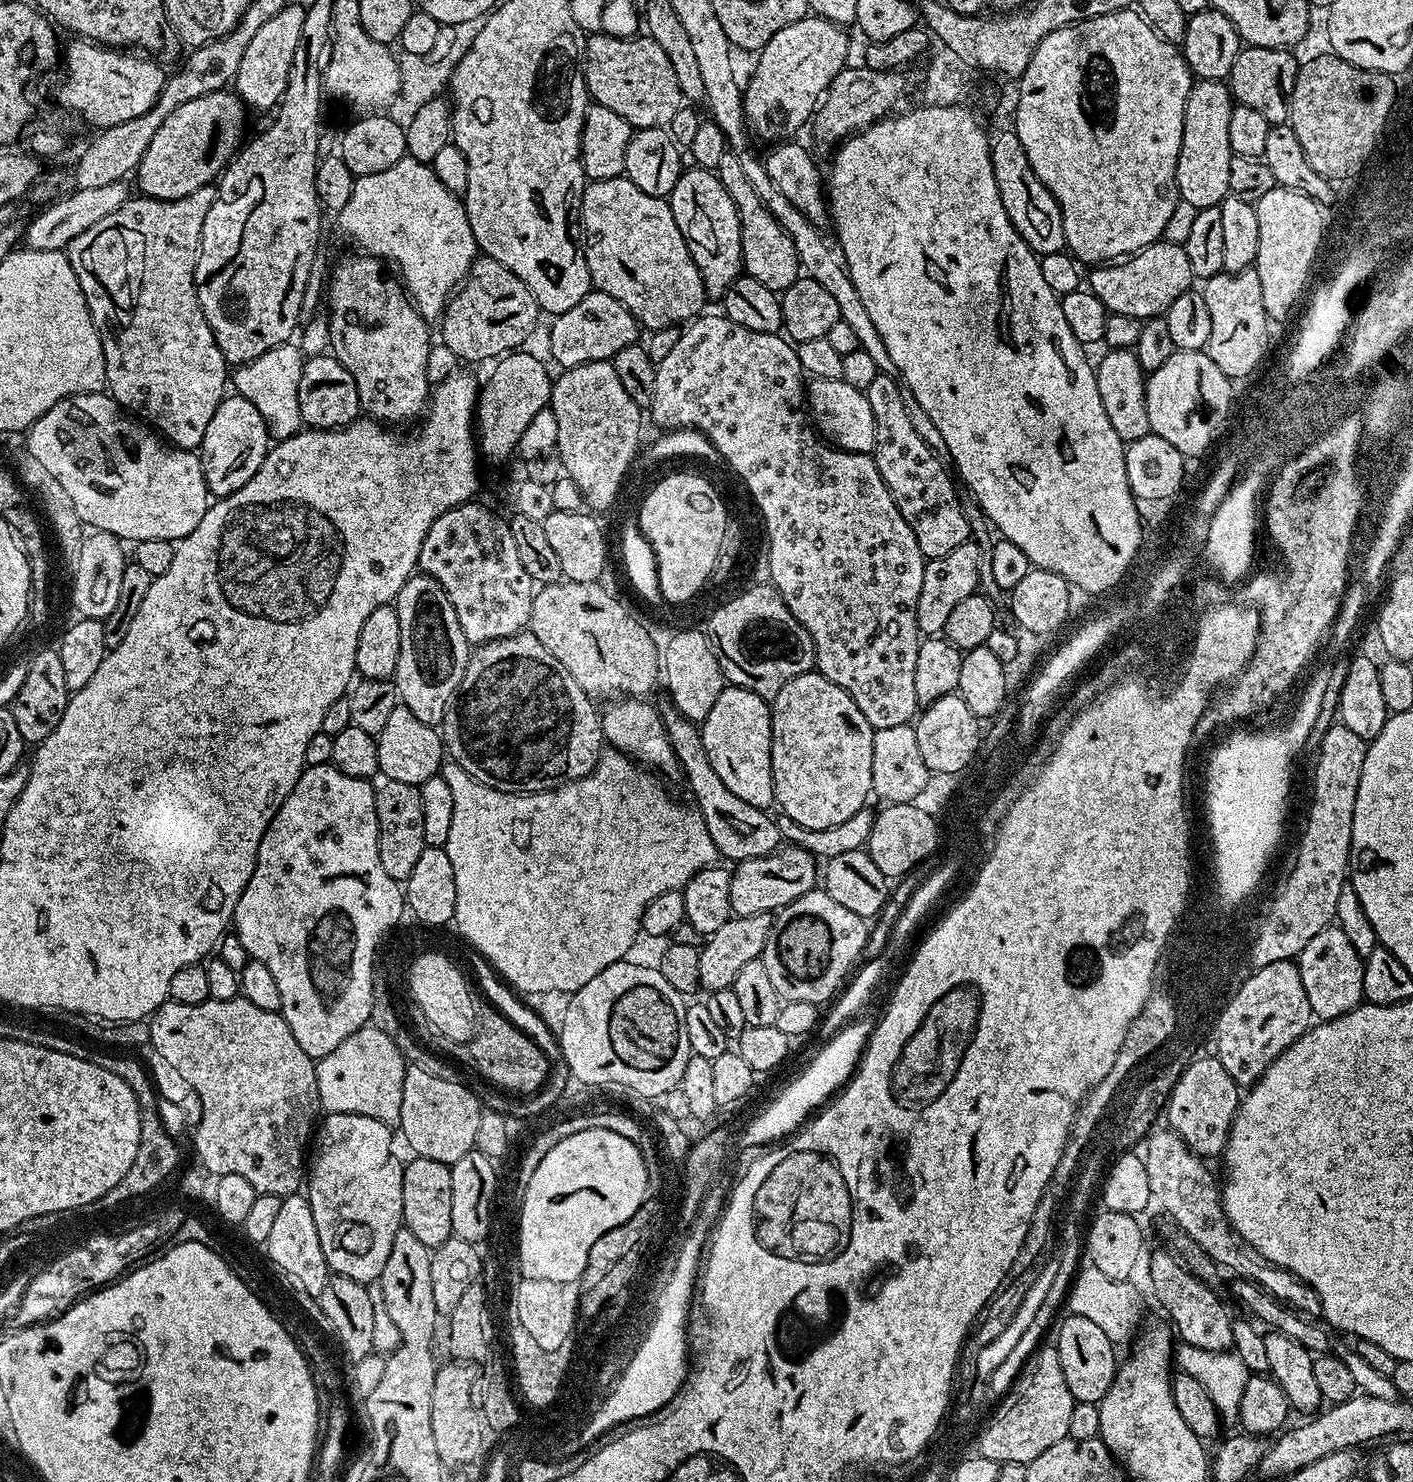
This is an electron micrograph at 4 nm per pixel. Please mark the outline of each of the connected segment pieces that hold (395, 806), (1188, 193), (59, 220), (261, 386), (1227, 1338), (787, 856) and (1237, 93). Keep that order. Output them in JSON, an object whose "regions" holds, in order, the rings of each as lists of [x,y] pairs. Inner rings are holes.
{"regions":[[[[390,779],[383,781],[384,785],[376,788],[376,817],[378,818],[378,854],[382,858],[382,870],[390,874],[390,878],[397,882],[406,882],[410,878],[414,866],[425,848],[423,815],[422,815],[422,794],[417,785],[410,782],[394,782]]],[[[1188,120],[1188,132],[1182,130],[1182,146],[1176,167],[1176,185],[1180,200],[1201,208],[1215,208],[1229,195],[1230,142],[1224,144],[1224,120]]],[[[125,179],[118,182],[112,182],[109,185],[98,186],[96,189],[82,190],[81,188],[73,189],[66,196],[58,198],[56,201],[49,203],[40,210],[40,214],[23,229],[22,244],[23,247],[33,248],[34,250],[54,250],[55,252],[67,249],[78,234],[86,234],[90,226],[107,215],[112,214],[114,210],[120,209],[128,199],[131,199],[131,185]]],[[[289,342],[274,346],[274,350],[266,350],[258,358],[248,364],[241,364],[231,373],[230,384],[235,395],[246,398],[246,402],[254,402],[258,414],[268,421],[268,435],[279,442],[295,436],[301,431],[302,421],[298,410],[298,382],[302,382],[305,355],[295,343]]],[[[1162,1250],[1154,1253],[1148,1264],[1148,1276],[1152,1279],[1152,1292],[1157,1302],[1172,1319],[1171,1327],[1183,1343],[1211,1352],[1226,1352],[1232,1348],[1233,1317],[1228,1316],[1223,1302],[1219,1300],[1221,1297],[1192,1276],[1172,1252]]],[[[784,846],[762,858],[741,860],[731,869],[732,881],[730,882],[730,906],[733,913],[738,916],[762,914],[763,912],[775,913],[786,907],[790,902],[802,898],[802,894],[813,891],[818,884],[818,870],[816,874],[817,857],[811,856],[806,850],[795,846]]],[[[1241,47],[1226,81],[1233,101],[1258,110],[1269,126],[1283,124],[1288,119],[1290,98],[1294,94],[1294,82],[1300,69],[1298,60],[1292,54],[1287,48]]]]}

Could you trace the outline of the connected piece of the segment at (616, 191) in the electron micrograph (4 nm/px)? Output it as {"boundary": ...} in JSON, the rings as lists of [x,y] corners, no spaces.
{"boundary":[[[622,175],[591,181],[579,193],[579,200],[588,243],[583,245],[582,255],[599,291],[618,298],[648,330],[680,326],[701,315],[700,307],[706,301],[704,283],[665,197],[638,190]]]}

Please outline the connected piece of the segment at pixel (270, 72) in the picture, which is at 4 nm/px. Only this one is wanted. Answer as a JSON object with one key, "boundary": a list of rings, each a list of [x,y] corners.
{"boundary":[[[289,3],[285,11],[274,14],[262,30],[250,42],[248,52],[242,54],[242,66],[238,77],[238,95],[241,100],[272,100],[279,101],[288,85],[290,66],[294,62],[294,49],[298,47],[298,38],[302,34],[305,5]]]}

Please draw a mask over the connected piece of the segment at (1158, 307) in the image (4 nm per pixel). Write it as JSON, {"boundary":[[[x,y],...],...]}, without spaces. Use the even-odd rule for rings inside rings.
{"boundary":[[[1161,238],[1155,244],[1146,246],[1140,252],[1131,253],[1127,258],[1119,262],[1105,262],[1093,267],[1092,272],[1087,273],[1087,287],[1098,297],[1108,308],[1111,314],[1130,314],[1130,318],[1139,320],[1151,320],[1153,316],[1164,316],[1168,308],[1183,292],[1193,287],[1194,277],[1190,270],[1190,258],[1186,258],[1186,250],[1183,244],[1170,244]]]}

